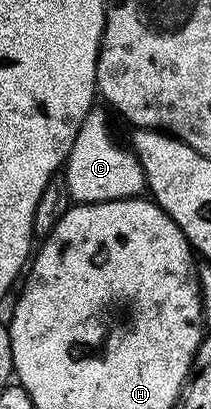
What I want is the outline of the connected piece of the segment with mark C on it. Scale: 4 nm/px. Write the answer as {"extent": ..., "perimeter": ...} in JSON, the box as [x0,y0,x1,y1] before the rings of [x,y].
{"extent":[62,107,145,202],"perimeter":[[[93,107],[80,124],[72,150],[66,158],[62,176],[68,181],[68,190],[73,202],[121,201],[127,197],[138,197],[145,192],[144,172],[135,153],[127,148],[119,149],[108,134],[107,108]]]}

